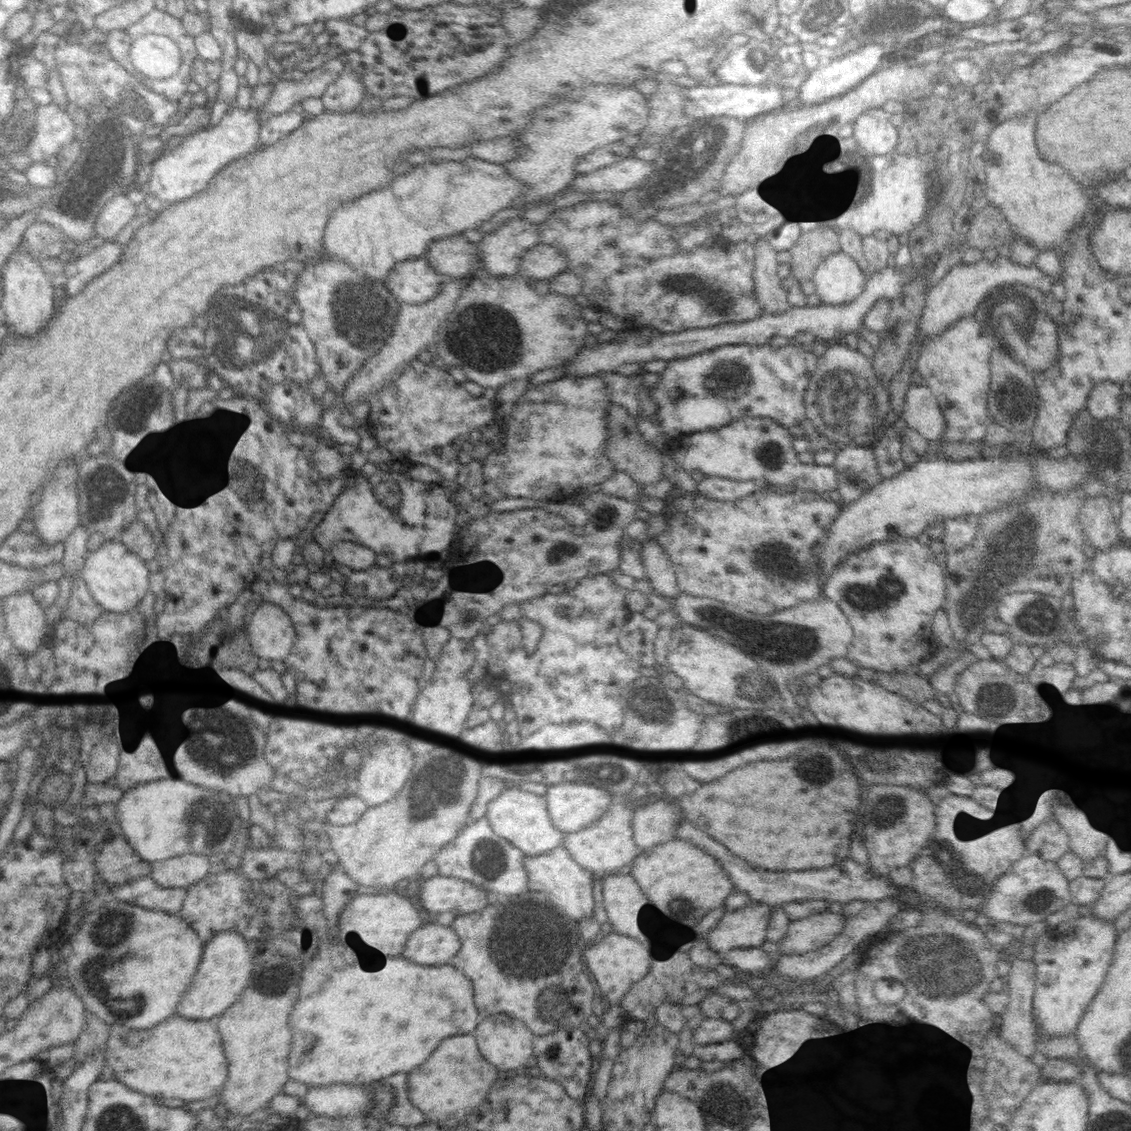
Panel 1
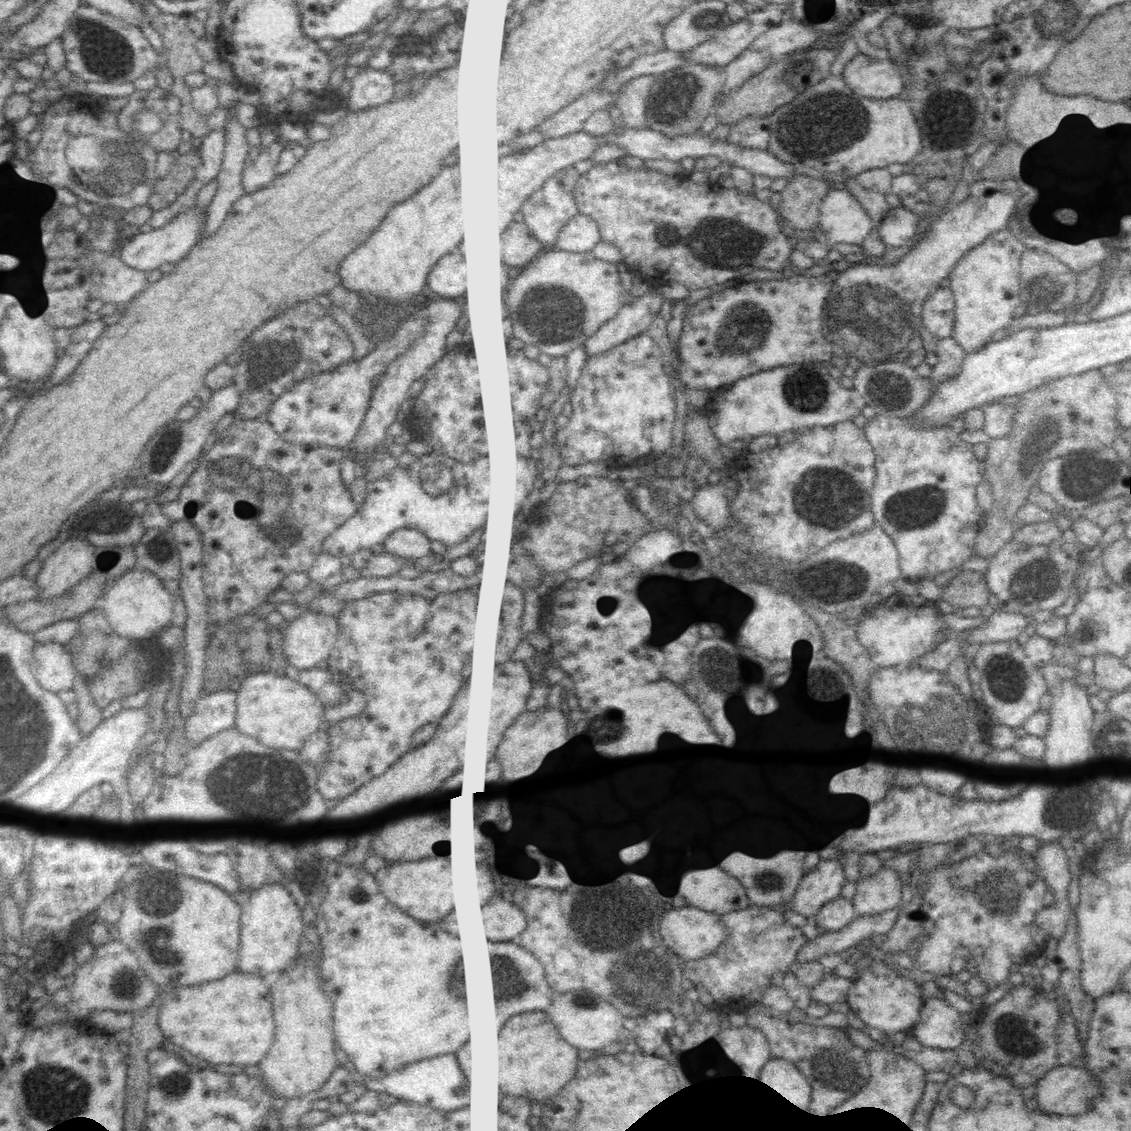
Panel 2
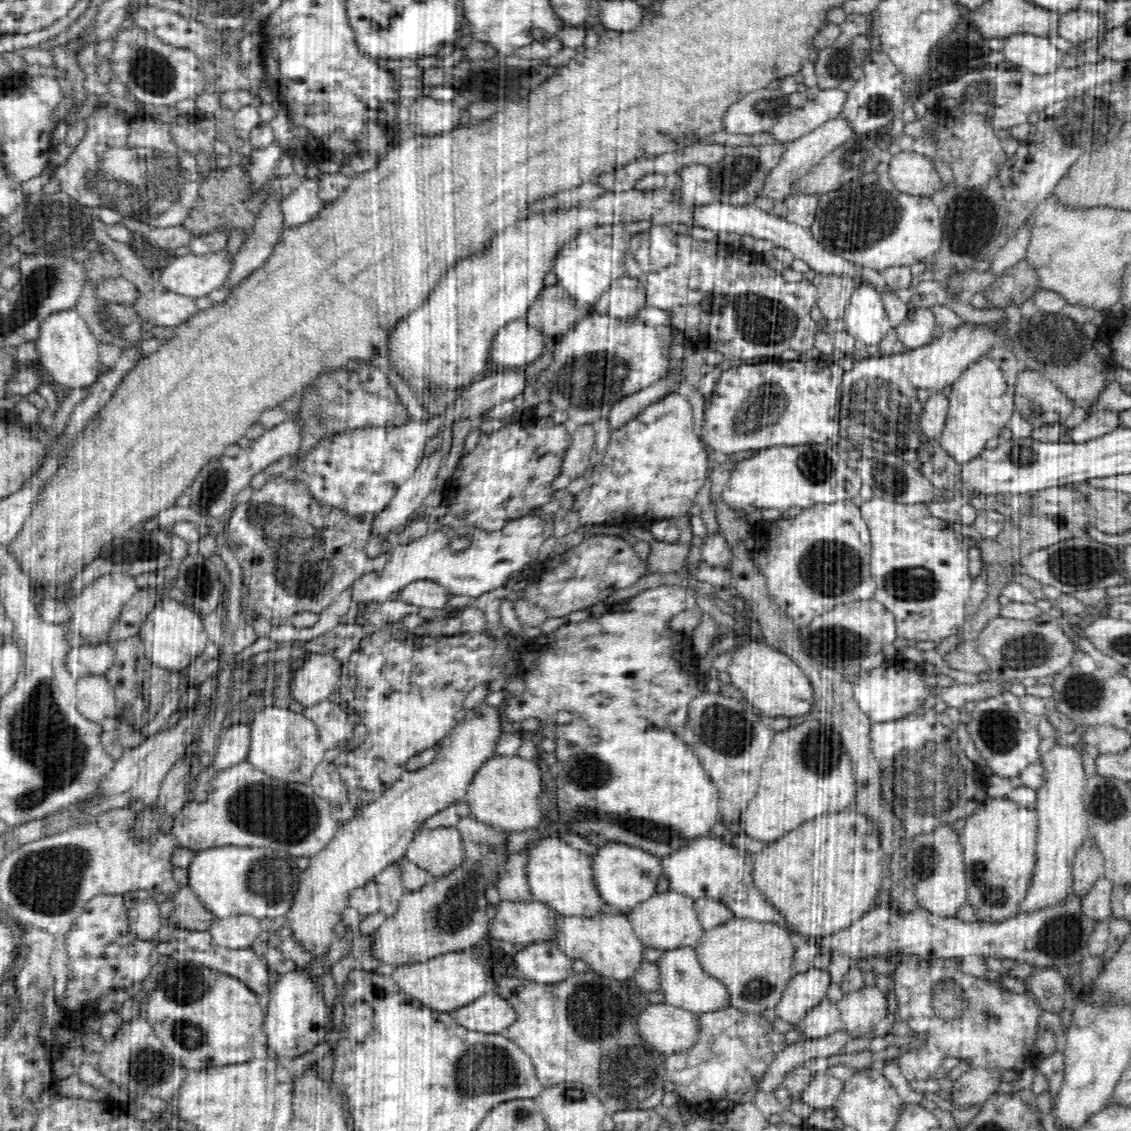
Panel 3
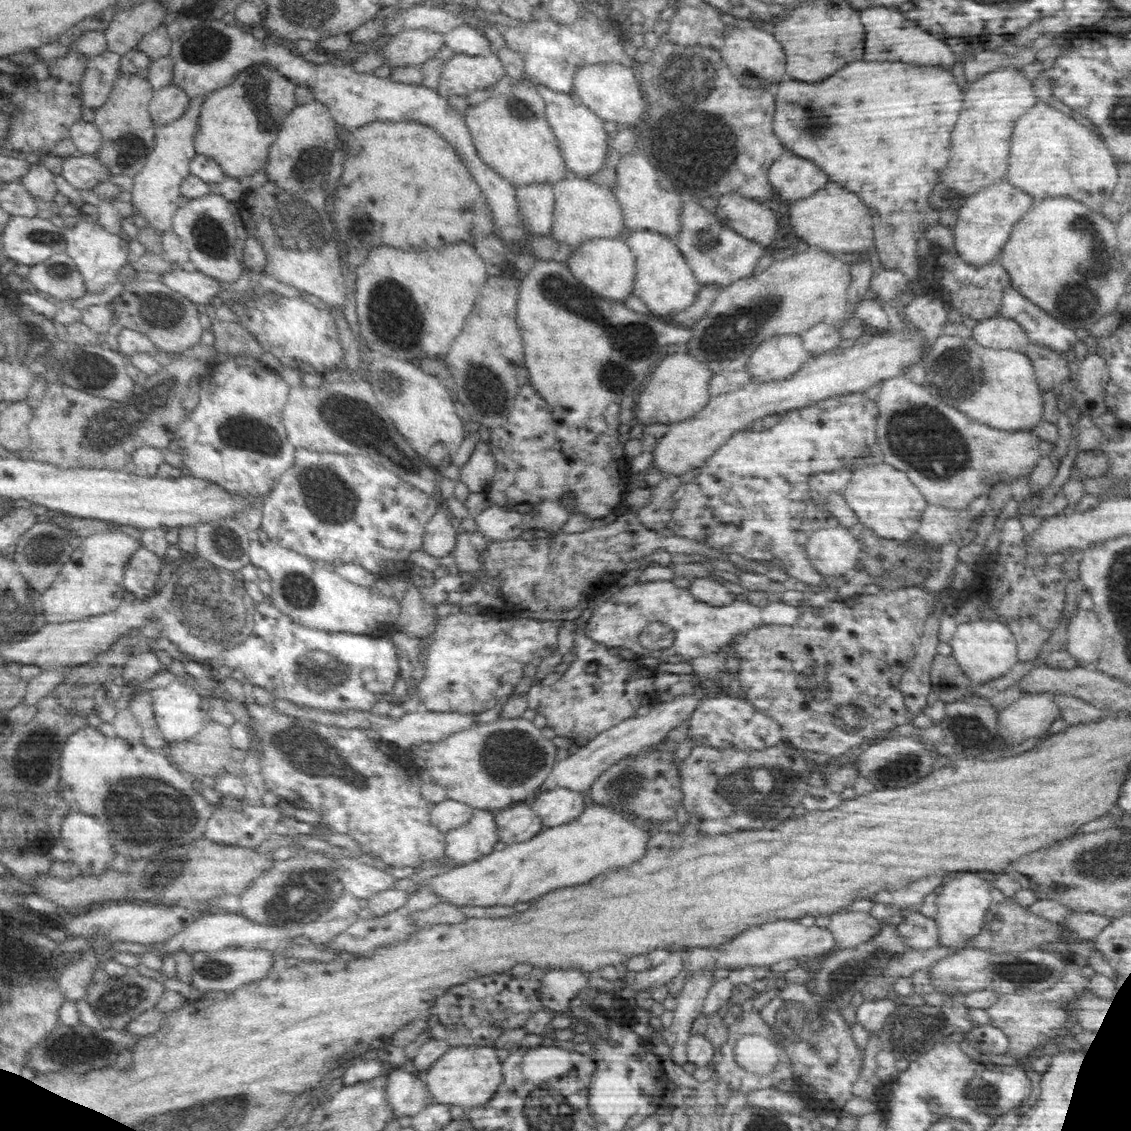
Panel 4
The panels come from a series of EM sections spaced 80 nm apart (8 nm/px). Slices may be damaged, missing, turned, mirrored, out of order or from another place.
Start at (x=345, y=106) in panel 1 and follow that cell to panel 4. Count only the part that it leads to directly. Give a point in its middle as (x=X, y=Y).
(x=557, y=988)

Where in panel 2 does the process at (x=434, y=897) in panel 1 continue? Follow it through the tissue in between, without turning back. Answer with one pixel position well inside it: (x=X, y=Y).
(x=546, y=871)

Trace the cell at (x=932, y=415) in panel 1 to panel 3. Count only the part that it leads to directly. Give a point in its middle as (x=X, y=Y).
(x=934, y=413)

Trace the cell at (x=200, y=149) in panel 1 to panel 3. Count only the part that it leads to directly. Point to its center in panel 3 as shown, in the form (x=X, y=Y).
(x=191, y=276)

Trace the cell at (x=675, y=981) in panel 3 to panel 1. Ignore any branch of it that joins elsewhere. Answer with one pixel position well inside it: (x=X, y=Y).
(x=627, y=911)

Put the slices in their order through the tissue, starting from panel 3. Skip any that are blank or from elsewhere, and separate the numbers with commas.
3, 2, 4, 1

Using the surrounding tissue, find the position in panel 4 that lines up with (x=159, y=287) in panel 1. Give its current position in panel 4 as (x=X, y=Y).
(x=837, y=856)

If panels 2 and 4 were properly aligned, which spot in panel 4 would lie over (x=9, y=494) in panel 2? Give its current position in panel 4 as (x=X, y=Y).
(x=1050, y=801)

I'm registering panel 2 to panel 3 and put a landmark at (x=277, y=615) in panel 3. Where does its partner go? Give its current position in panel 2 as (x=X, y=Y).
(x=256, y=575)

